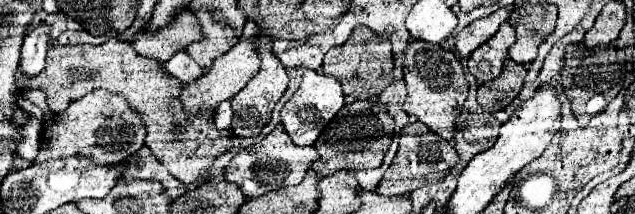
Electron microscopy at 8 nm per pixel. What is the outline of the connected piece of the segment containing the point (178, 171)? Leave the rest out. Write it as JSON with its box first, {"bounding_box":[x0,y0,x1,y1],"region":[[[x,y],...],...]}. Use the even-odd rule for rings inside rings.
{"bounding_box":[17,39,233,185],"region":[[[109,39],[105,45],[51,45],[47,51],[47,67],[37,77],[25,77],[17,71],[19,91],[41,89],[47,93],[47,103],[55,113],[63,113],[67,105],[81,99],[87,91],[107,89],[123,95],[133,109],[139,111],[147,123],[147,147],[169,169],[169,173],[185,185],[191,185],[213,167],[213,159],[227,153],[233,143],[222,137],[233,137],[231,129],[219,131],[215,127],[215,111],[187,113],[179,95],[185,87],[183,81],[165,73],[163,65],[151,57],[135,53],[129,43]]]}

